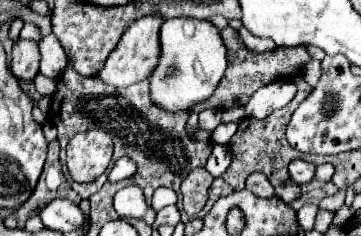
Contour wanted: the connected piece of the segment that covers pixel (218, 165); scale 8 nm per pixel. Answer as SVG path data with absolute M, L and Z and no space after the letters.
M213 145L213 153L205 167L213 177L219 177L229 167L229 163L231 163L231 149L225 145Z

